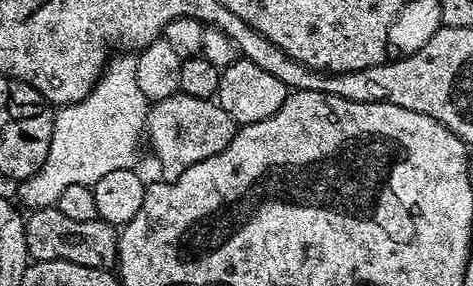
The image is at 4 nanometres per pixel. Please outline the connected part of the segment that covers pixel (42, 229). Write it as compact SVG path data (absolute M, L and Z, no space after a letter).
M57 206L31 210L25 215L26 253L35 262L44 260L68 260L72 264L84 264L88 268L109 270L118 265L119 231L98 218L71 220Z

